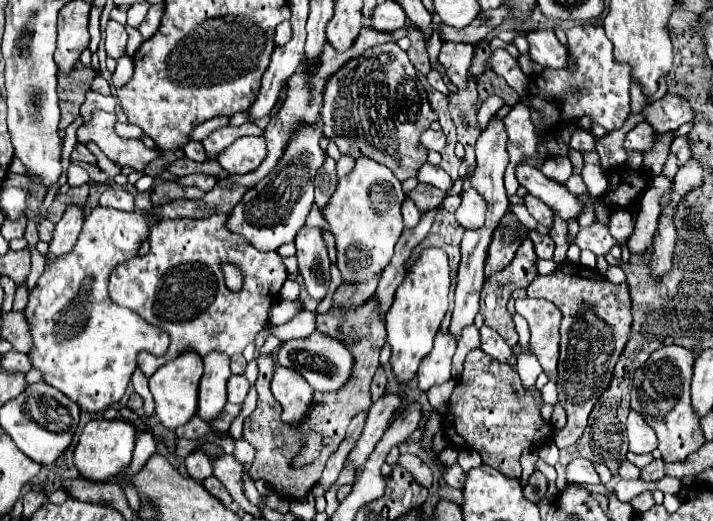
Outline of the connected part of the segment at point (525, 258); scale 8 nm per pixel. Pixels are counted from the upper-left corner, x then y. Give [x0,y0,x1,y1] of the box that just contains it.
[481,238,537,346]

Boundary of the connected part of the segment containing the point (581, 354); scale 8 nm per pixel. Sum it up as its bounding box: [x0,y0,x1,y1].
[549,216,631,449]

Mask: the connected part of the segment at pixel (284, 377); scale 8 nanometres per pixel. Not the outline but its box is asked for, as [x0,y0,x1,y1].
[271,366,313,424]

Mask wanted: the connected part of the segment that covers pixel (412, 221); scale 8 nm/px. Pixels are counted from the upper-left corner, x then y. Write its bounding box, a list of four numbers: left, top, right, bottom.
[403,200,421,230]

